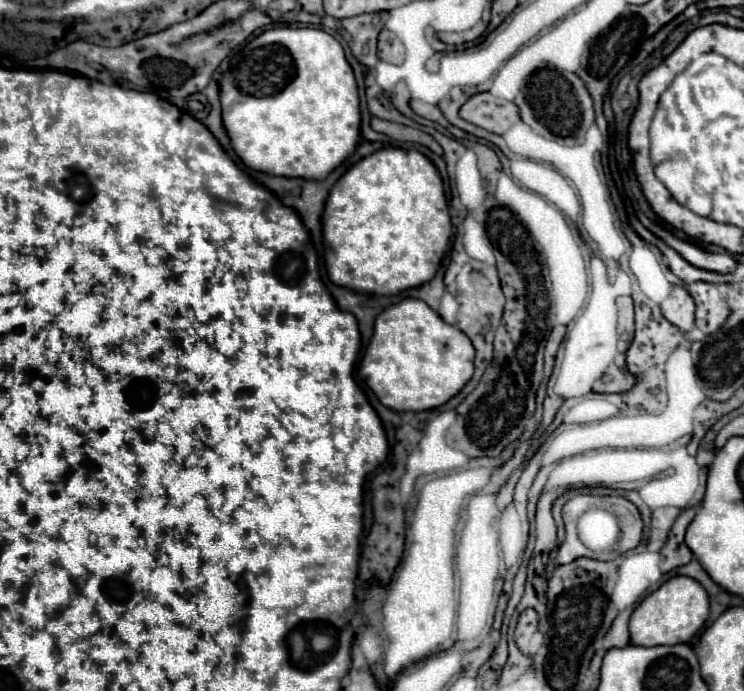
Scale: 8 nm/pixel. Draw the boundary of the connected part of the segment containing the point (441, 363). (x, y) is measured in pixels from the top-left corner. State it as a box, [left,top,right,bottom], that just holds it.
[360,299,474,411]

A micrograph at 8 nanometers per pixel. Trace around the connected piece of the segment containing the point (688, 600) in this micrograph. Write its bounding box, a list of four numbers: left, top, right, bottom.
[630,575,710,647]

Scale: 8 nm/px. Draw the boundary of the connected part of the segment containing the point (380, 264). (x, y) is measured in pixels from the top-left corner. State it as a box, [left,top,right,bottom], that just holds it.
[322,147,450,295]

